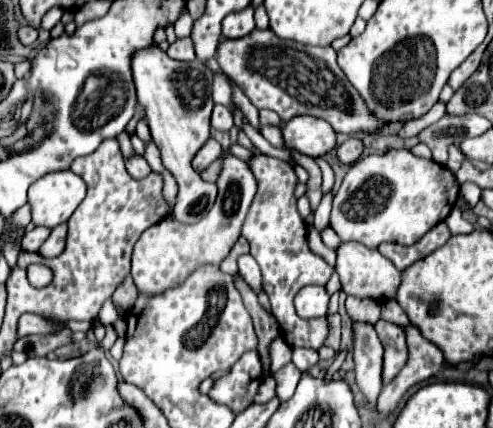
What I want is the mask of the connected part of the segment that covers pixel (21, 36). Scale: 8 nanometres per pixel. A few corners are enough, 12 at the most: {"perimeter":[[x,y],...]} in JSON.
{"perimeter":[[18,29],[18,41],[22,45],[32,45],[38,39],[36,29]]}

